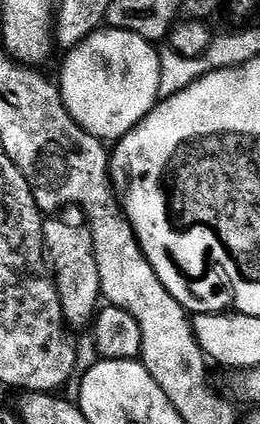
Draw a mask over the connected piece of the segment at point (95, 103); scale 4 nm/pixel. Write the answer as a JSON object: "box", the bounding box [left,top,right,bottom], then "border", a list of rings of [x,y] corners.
{"box":[57,28,160,143],"border":[[[100,28],[68,52],[57,86],[69,115],[89,135],[99,137],[104,143],[118,142],[127,132],[143,121],[160,100],[159,50],[141,35],[124,29]]]}

